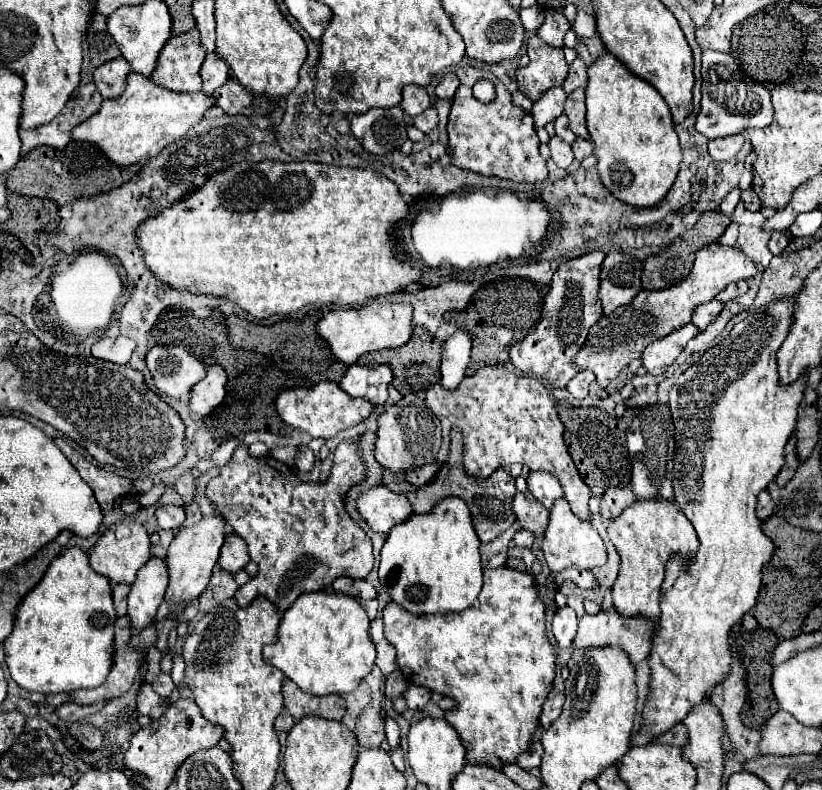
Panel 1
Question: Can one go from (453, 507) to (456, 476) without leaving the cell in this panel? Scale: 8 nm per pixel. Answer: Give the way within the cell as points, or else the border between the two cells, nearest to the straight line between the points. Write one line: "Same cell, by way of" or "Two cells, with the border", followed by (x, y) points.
Two cells, with the border (427, 514), (433, 511), (434, 506), (437, 506), (438, 502), (441, 502), (444, 498), (460, 497), (463, 501), (466, 501), (470, 509), (474, 526)

